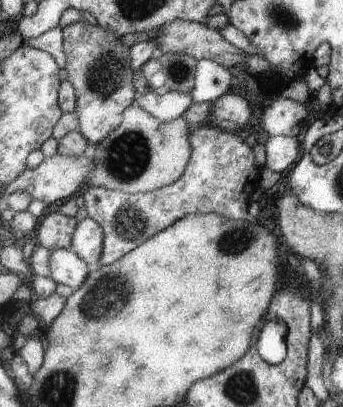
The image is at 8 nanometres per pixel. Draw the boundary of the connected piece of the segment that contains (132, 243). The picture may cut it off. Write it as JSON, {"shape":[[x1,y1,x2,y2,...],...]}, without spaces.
{"shape":[[214,122,200,123,197,127,194,127,192,131,189,133,189,141,192,143,192,155,190,156,188,167,186,167,185,172,174,181,173,184,161,187,157,190,152,190,149,192,142,192,137,194,127,194,121,191,116,191,113,189,108,189,102,186,87,186,81,191,82,199,84,199,84,206,86,208,86,213,88,213,88,218,93,219,101,225,103,229,103,250,102,255,99,259,100,266,107,266,108,264,114,263,117,259,120,259,122,256,125,256,127,253,130,253,133,249,136,249,141,243,148,241,151,237,154,237,159,231,166,229,169,225,176,223,176,221,181,220,185,215,195,214,196,212,201,214,222,214,227,218,232,220,242,220,248,223,250,218,248,217,248,197,254,193,254,191,258,191,260,188,259,185,259,177,263,168,256,165,256,161,254,161,254,153,252,153,252,147,246,144,244,139,240,139,236,133,228,133,228,131,223,130]]}

